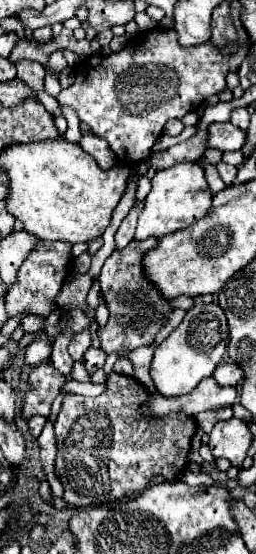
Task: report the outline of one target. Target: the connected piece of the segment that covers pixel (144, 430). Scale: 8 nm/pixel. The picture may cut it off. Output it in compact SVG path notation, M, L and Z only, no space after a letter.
M114 371L108 375L106 391L98 397L64 395L62 409L54 421L54 471L64 487L64 501L70 507L118 503L144 493L158 475L170 483L180 477L188 463L196 419L184 413L170 413L162 421L142 421L134 409L138 409L146 397L148 391L140 381Z

